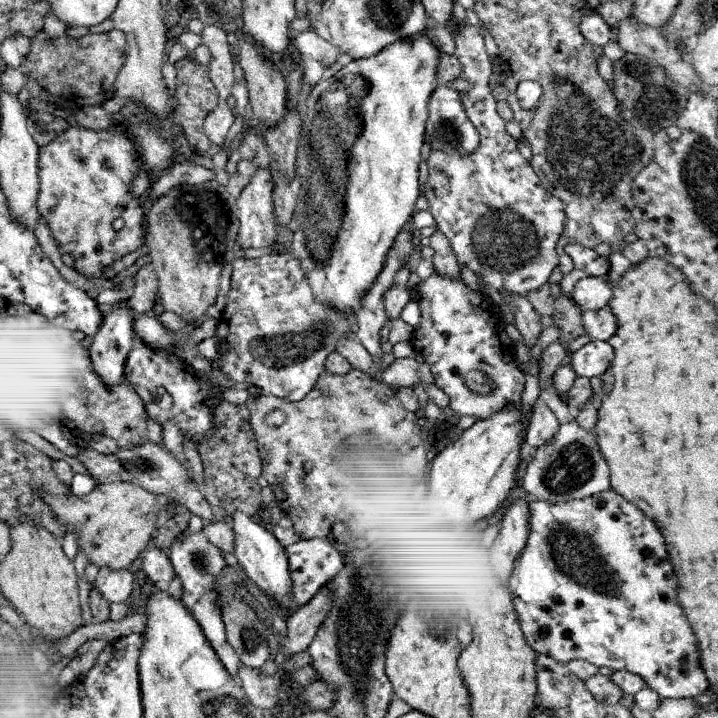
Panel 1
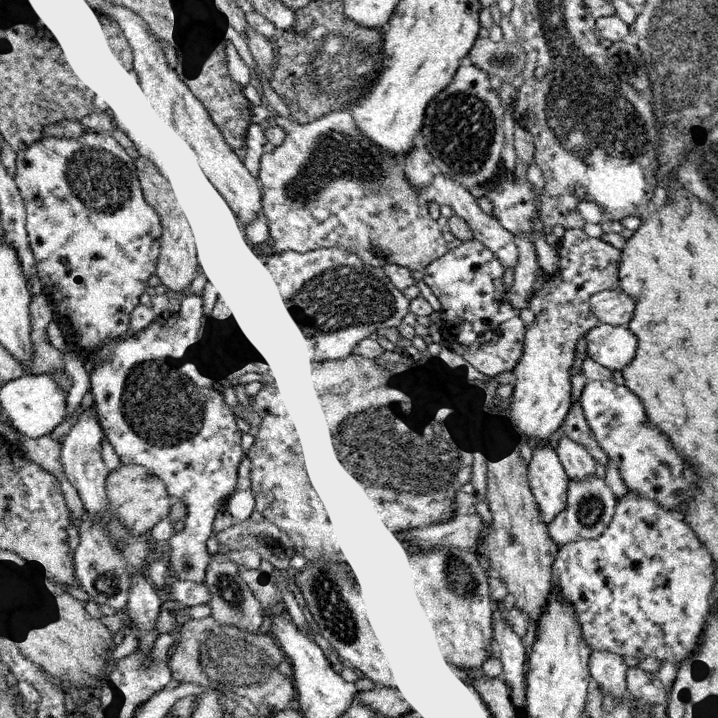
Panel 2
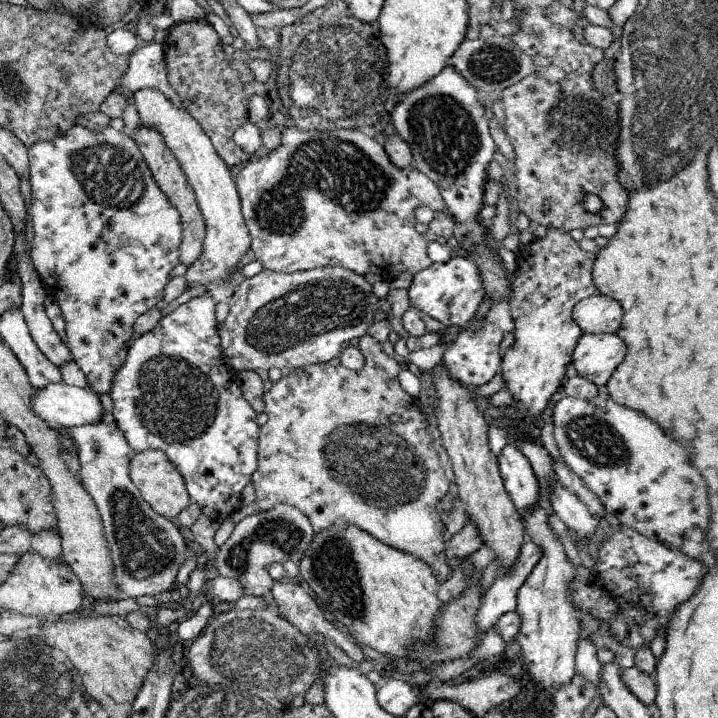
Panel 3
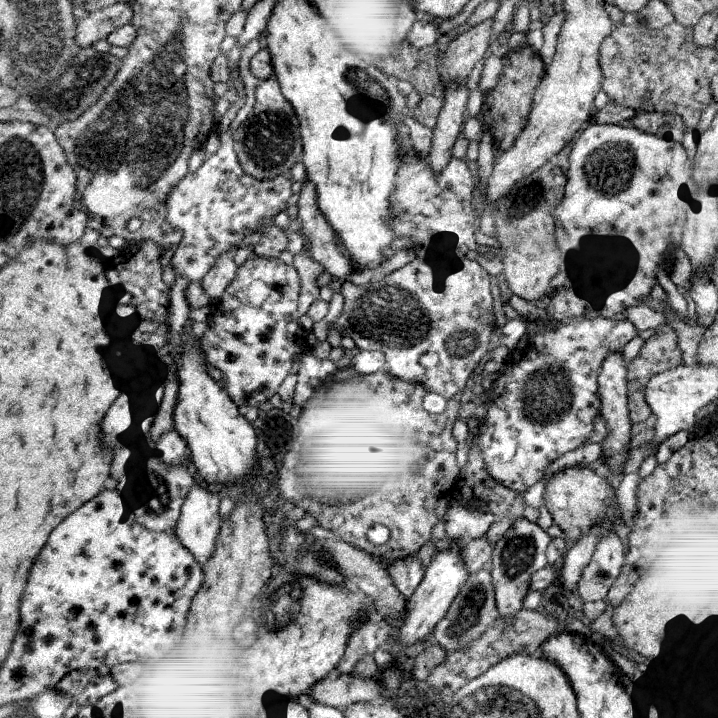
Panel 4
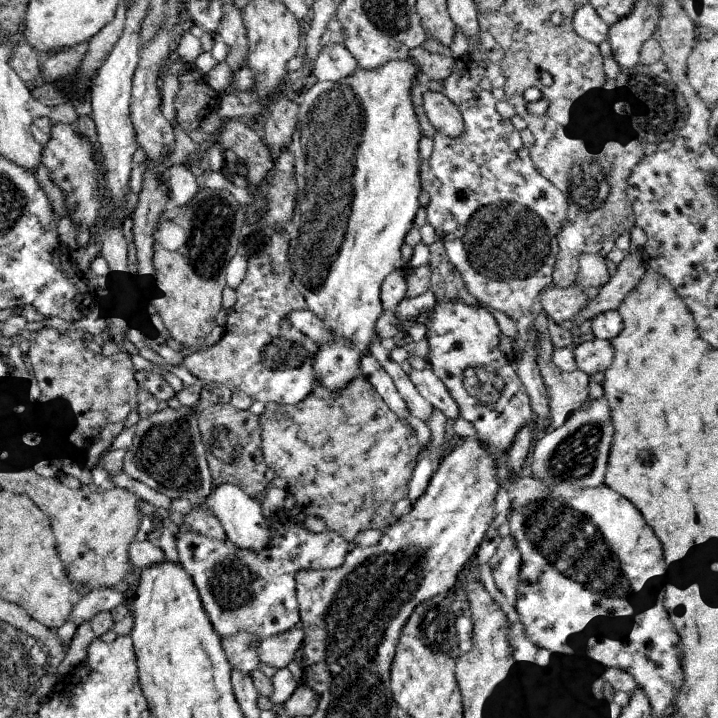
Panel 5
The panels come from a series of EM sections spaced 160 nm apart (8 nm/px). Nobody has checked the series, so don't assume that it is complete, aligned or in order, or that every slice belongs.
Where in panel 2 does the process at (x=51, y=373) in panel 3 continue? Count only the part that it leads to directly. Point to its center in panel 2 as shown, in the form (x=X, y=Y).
(x=7, y=312)

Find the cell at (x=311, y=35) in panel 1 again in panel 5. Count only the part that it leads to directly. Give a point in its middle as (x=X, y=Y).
(x=334, y=63)

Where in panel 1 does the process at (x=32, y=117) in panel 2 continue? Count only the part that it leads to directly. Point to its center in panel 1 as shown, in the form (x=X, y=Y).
(x=72, y=72)

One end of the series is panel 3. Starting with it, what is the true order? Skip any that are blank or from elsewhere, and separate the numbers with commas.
3, 2, 4, 1, 5

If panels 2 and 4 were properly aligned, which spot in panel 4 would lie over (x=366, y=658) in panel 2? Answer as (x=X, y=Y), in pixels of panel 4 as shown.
(x=331, y=646)

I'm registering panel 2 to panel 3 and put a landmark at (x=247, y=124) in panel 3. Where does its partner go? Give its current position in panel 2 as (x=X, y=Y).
(x=256, y=119)

